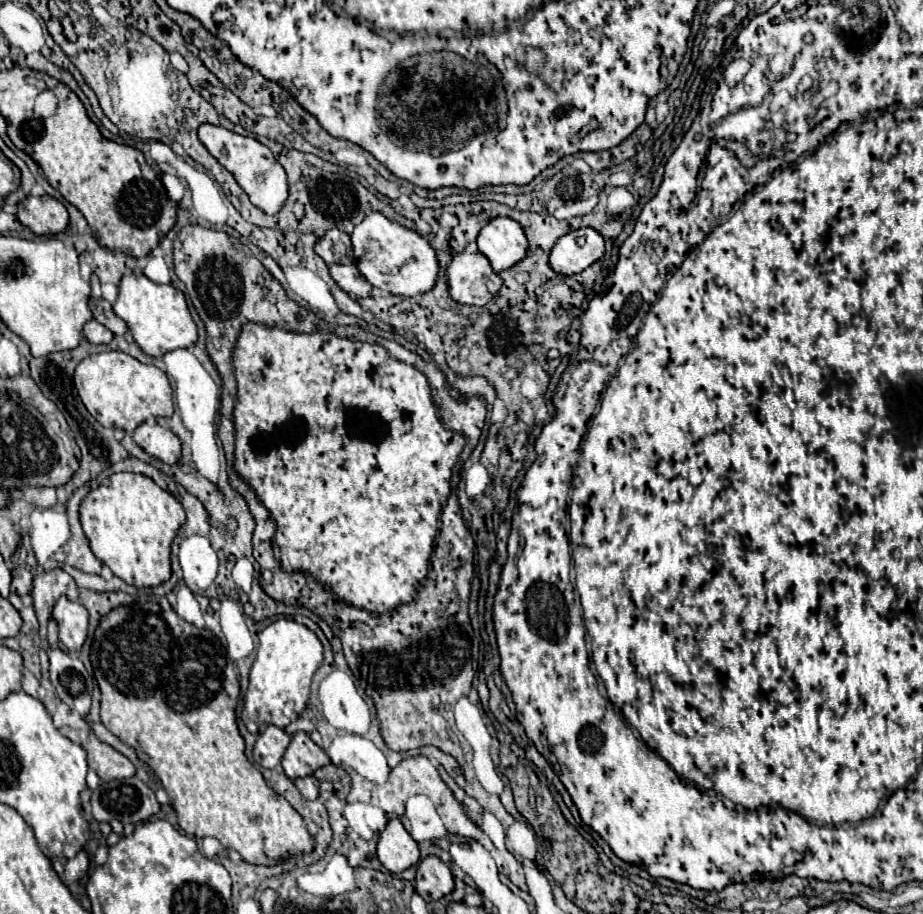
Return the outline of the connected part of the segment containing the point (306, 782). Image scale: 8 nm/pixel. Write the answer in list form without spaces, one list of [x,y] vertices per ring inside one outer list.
[[[302,777],[302,779],[294,779],[298,791],[306,797],[306,799],[318,799],[318,787],[320,787],[320,781],[316,777]]]

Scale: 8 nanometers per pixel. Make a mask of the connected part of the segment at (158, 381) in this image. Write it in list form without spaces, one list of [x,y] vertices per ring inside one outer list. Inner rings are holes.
[[[106,351],[86,357],[74,371],[74,385],[90,415],[104,427],[132,433],[142,421],[174,413],[172,387],[162,369],[144,365],[122,351]]]

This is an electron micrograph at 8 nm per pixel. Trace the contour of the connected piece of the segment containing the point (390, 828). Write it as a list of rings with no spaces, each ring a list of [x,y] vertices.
[[[392,817],[386,829],[380,833],[378,859],[392,873],[400,873],[416,865],[420,859],[418,843],[410,837],[398,817]]]

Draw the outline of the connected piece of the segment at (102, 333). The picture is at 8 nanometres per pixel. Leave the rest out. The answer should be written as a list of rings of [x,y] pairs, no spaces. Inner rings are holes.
[[[92,319],[92,321],[88,321],[86,327],[84,327],[84,337],[86,337],[90,343],[110,343],[112,337],[114,337],[114,333],[112,333],[108,327],[100,325],[96,319]]]

